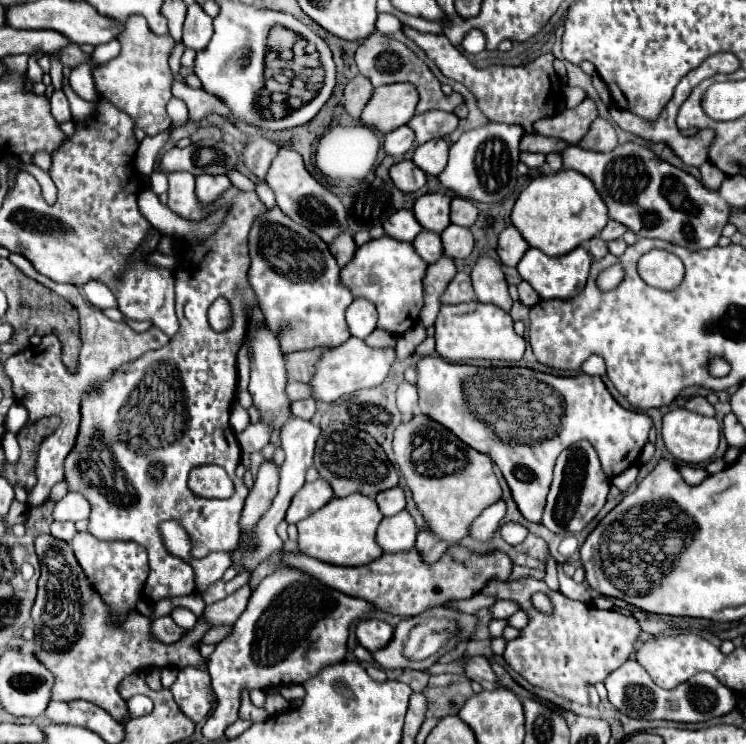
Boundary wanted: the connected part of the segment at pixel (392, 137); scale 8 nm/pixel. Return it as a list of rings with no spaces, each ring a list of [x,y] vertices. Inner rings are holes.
[[[396,128],[396,132],[390,132],[384,136],[384,150],[388,156],[404,156],[414,146],[414,132],[412,128]]]

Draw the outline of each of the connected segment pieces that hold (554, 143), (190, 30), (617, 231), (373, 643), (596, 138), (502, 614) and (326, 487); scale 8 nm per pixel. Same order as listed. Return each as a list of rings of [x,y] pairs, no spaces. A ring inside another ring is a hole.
[[[524,134],[520,140],[520,150],[526,152],[542,152],[542,154],[550,154],[550,152],[562,152],[568,144],[564,140],[558,138],[548,138],[548,136],[528,136]]]
[[[198,4],[188,6],[188,14],[184,22],[184,36],[182,36],[184,46],[194,48],[194,50],[206,48],[208,40],[212,38],[212,32],[214,32],[212,18]]]
[[[610,220],[610,222],[606,224],[606,228],[600,232],[600,238],[602,238],[604,242],[610,242],[610,240],[614,240],[614,238],[622,238],[622,234],[624,234],[626,230],[628,230],[628,228],[624,228],[620,222]]]
[[[378,618],[360,620],[360,624],[356,626],[358,642],[370,652],[374,652],[376,648],[384,648],[384,644],[388,644],[388,640],[392,640],[392,632],[394,632],[394,628]]]
[[[596,118],[588,134],[580,142],[584,150],[594,150],[594,152],[610,152],[616,148],[616,144],[618,144],[618,138],[616,138],[614,126],[604,118]]]
[[[498,600],[490,610],[494,618],[510,618],[514,612],[520,610],[520,606],[516,606],[516,602],[510,602],[510,600]]]
[[[318,478],[316,482],[306,482],[296,492],[296,496],[286,512],[288,524],[296,524],[296,522],[308,518],[310,514],[318,512],[324,504],[328,504],[332,498],[334,498],[334,490],[326,480]]]

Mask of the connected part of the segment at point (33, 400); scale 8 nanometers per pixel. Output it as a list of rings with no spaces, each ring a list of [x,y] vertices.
[[[10,254],[8,260],[18,266],[28,278],[44,284],[46,288],[54,290],[56,294],[60,294],[62,298],[66,298],[70,304],[74,304],[80,312],[80,337],[82,340],[82,350],[80,350],[80,370],[76,374],[68,372],[68,368],[62,364],[60,358],[60,340],[55,334],[49,334],[42,337],[40,346],[32,346],[26,348],[20,354],[10,356],[4,362],[4,374],[12,380],[12,388],[16,402],[22,404],[28,410],[28,424],[38,422],[44,416],[59,416],[61,424],[52,434],[48,436],[48,440],[44,440],[44,444],[40,446],[40,456],[36,462],[36,474],[38,474],[38,482],[36,486],[28,492],[28,506],[36,508],[36,506],[44,506],[50,498],[50,490],[54,484],[58,484],[60,480],[64,480],[64,460],[70,454],[75,446],[78,430],[80,430],[80,404],[84,400],[86,394],[94,390],[98,390],[100,382],[106,382],[122,364],[134,362],[138,360],[142,354],[150,352],[150,350],[158,350],[162,346],[168,344],[168,336],[158,330],[158,328],[150,328],[144,334],[134,332],[128,324],[124,322],[112,322],[110,318],[104,316],[102,310],[92,308],[84,302],[80,288],[72,286],[72,284],[56,284],[50,278],[38,274],[34,270],[34,266],[20,254]]]

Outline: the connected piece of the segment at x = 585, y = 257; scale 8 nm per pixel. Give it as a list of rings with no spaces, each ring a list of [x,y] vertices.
[[[578,246],[576,250],[572,250],[564,256],[558,256],[558,258],[546,256],[542,250],[530,248],[524,254],[524,258],[518,262],[518,272],[540,294],[540,298],[572,298],[584,288],[588,270],[590,270],[590,262],[592,262],[592,258],[582,246]]]

